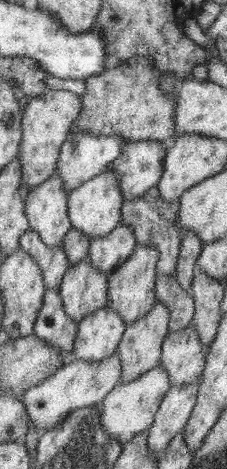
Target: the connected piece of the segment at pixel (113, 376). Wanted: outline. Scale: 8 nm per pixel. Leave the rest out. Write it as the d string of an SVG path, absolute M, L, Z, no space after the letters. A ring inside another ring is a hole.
M118 351L106 360L91 363L74 357L42 384L25 391L21 399L26 405L32 425L45 432L51 428L57 428L71 412L100 404L106 400L110 392L113 392L114 388L121 383L121 377L122 359Z

